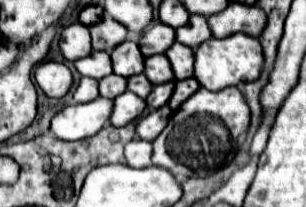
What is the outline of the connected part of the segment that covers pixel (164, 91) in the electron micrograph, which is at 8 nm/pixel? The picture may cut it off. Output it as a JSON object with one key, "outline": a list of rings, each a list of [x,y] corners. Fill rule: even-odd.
{"outline":[[[169,81],[169,83],[161,83],[161,85],[155,85],[153,91],[151,91],[151,95],[145,99],[147,105],[149,105],[149,109],[159,109],[159,107],[167,105],[167,101],[169,101],[171,95],[173,95],[173,87],[175,87],[173,81]]]}

